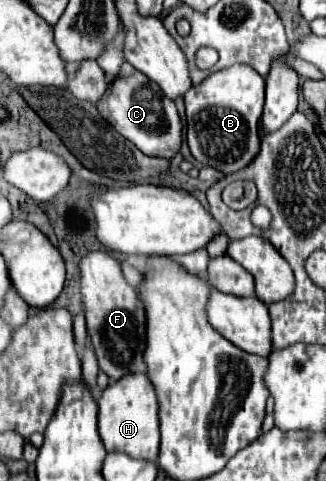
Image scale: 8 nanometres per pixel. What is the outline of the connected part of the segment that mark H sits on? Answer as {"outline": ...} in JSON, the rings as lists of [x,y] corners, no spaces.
{"outline":[[[131,374],[123,376],[123,380],[111,382],[101,398],[99,404],[99,436],[107,452],[123,452],[131,458],[157,462],[157,438],[159,438],[159,406],[157,396],[151,388],[151,382],[145,374]]]}

